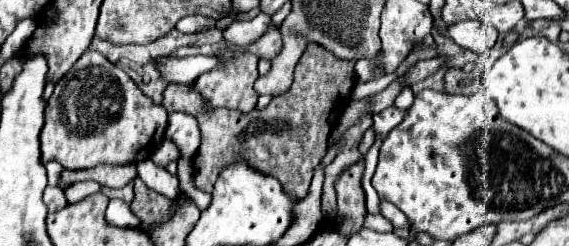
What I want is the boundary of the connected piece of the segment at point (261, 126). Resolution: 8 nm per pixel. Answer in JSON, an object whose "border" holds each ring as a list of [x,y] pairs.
{"border":[[[309,44],[295,66],[295,78],[293,78],[291,88],[285,94],[279,94],[277,98],[273,98],[263,110],[253,110],[249,114],[239,114],[235,110],[211,110],[211,114],[203,114],[203,98],[199,98],[199,94],[195,94],[193,84],[169,84],[163,90],[163,102],[161,102],[163,108],[169,114],[171,112],[193,114],[199,122],[201,144],[197,148],[197,154],[193,156],[195,188],[213,192],[213,184],[215,184],[217,176],[221,174],[221,170],[235,164],[237,160],[245,160],[251,168],[255,168],[267,176],[279,178],[285,194],[289,194],[295,200],[303,200],[309,192],[313,170],[327,152],[327,136],[333,130],[337,118],[341,116],[341,112],[345,110],[345,106],[349,102],[349,94],[355,84],[353,66],[355,66],[355,60],[339,60],[339,58],[327,54],[327,50],[323,50],[323,46]]]}

